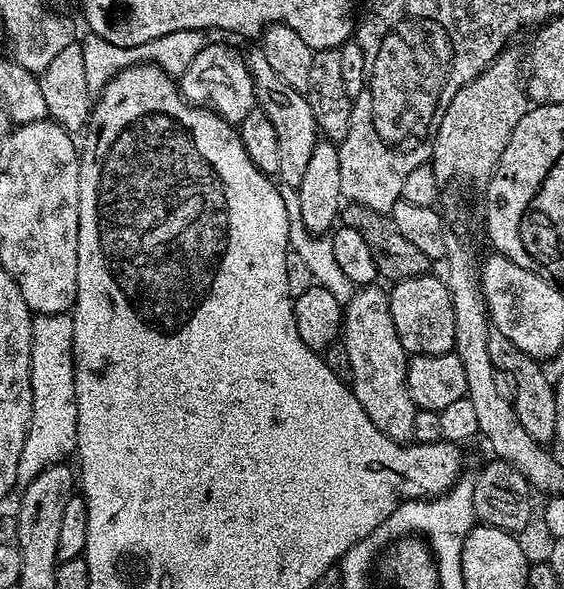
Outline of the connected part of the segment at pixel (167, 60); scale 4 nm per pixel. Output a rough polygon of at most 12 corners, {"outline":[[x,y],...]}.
{"outline":[[175,30],[138,48],[80,41],[93,94],[142,62],[180,78],[207,43],[199,30]]}

